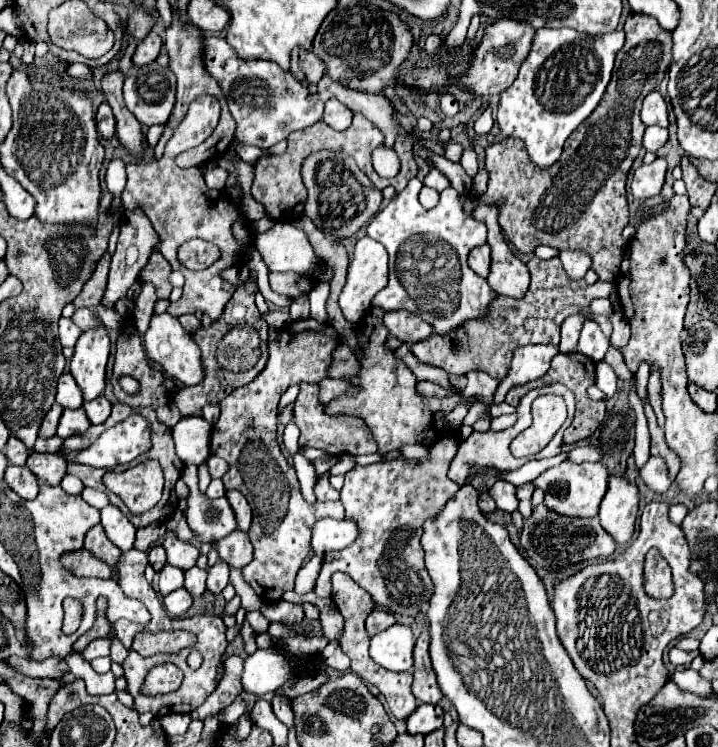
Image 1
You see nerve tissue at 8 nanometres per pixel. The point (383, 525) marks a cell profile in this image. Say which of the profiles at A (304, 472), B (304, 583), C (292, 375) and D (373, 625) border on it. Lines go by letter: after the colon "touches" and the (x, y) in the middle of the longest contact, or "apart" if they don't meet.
A: apart
B: touches (318, 574)
C: touches (343, 507)
D: touches (387, 611)

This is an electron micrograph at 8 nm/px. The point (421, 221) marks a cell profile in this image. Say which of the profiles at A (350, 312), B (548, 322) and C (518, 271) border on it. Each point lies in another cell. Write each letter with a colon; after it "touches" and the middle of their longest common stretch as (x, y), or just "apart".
A: touches (387, 264)
B: touches (467, 321)
C: touches (485, 224)

